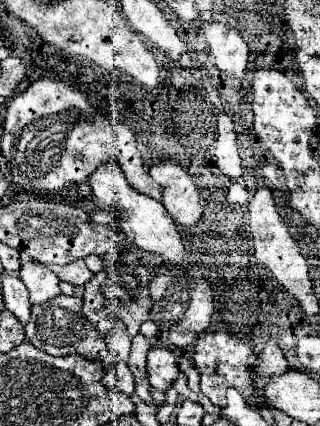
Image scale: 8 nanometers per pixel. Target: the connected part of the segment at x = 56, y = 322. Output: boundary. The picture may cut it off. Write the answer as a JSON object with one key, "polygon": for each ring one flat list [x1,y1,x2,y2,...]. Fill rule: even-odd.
{"polygon":[[59,296,57,300,49,300,47,304,33,306,31,322,29,326,25,326,25,340,51,356,79,354,89,360,99,360,103,366,109,366,113,362,113,354,109,352,105,340,97,336,97,330,85,320,81,306,83,300,75,296]]}

